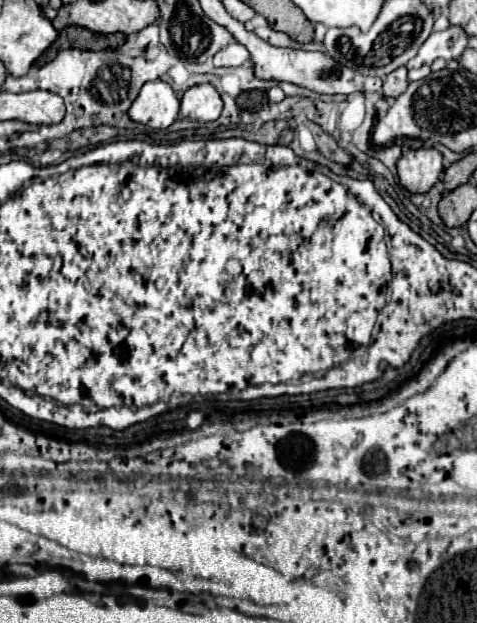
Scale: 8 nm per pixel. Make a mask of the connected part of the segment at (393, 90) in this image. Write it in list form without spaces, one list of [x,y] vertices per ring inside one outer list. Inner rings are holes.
[[[398,68],[394,72],[390,72],[384,78],[384,96],[386,98],[398,98],[406,88],[408,88],[408,78],[406,78],[406,68]]]

